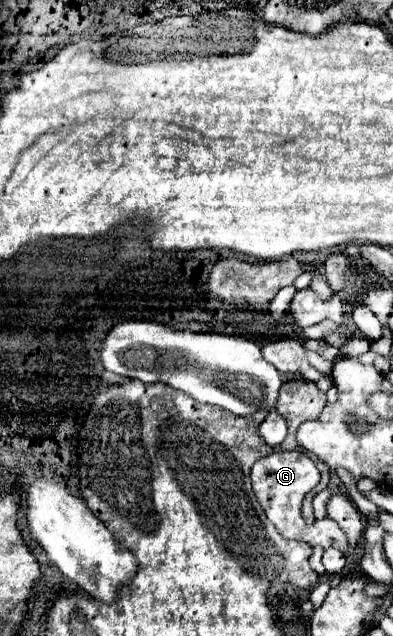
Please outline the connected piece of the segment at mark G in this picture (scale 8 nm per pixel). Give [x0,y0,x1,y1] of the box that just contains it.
[251,450,359,568]

